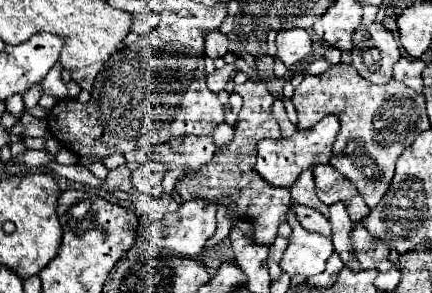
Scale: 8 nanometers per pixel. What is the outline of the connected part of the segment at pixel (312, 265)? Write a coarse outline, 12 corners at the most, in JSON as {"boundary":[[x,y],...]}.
{"boundary":[[289,211],[293,227],[281,269],[317,275],[333,253],[329,237],[305,231]]}

